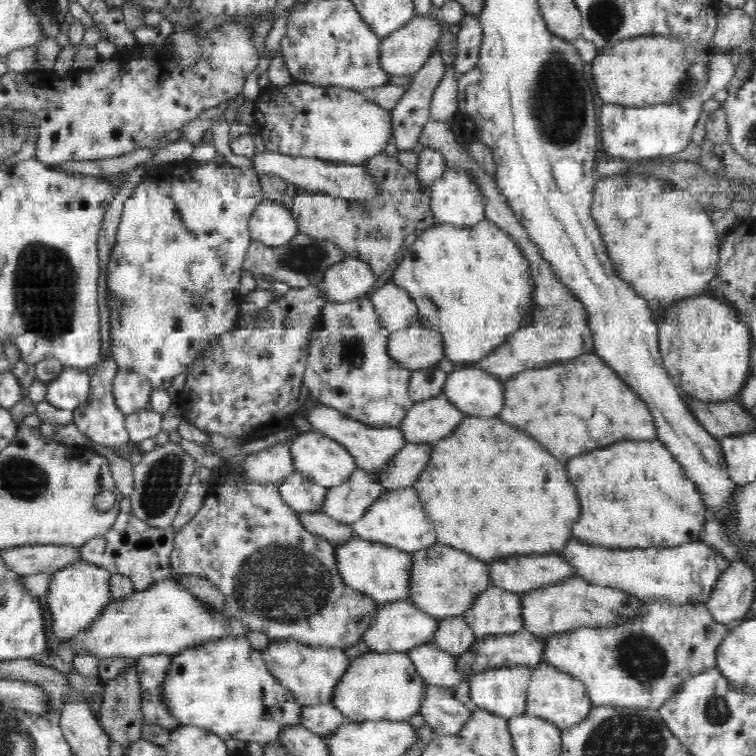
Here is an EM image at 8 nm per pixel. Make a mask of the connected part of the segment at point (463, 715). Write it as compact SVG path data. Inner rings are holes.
M428 686L428 698L424 700L420 714L435 736L459 735L470 724L476 709L470 704L456 700L443 688Z

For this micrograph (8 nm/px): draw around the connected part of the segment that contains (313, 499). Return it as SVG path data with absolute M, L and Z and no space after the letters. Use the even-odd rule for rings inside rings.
M296 471L280 482L279 491L283 499L298 513L317 513L323 511L329 487Z

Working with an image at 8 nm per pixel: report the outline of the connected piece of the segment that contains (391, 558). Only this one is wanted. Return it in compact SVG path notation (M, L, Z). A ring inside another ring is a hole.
M356 536L351 542L336 546L339 573L350 587L368 593L381 605L403 601L411 596L414 584L414 552L406 552L399 548L373 543Z

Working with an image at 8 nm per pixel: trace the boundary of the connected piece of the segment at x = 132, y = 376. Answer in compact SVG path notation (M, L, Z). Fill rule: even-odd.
M121 365L116 370L113 391L116 404L124 414L149 408L154 390L151 380L134 368L124 368Z

